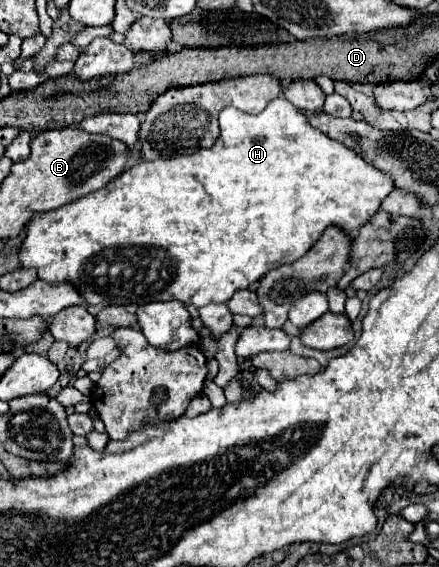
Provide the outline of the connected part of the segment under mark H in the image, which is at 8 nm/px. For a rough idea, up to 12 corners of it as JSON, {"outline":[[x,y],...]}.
{"outline":[[284,97],[26,225],[86,305],[226,303],[394,189]]}

